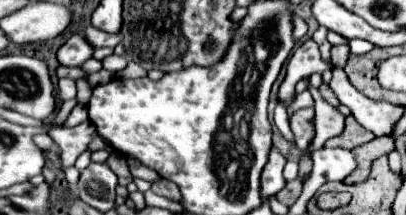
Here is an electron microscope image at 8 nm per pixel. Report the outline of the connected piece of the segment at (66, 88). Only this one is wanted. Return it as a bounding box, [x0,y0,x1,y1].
[57,78,77,102]

